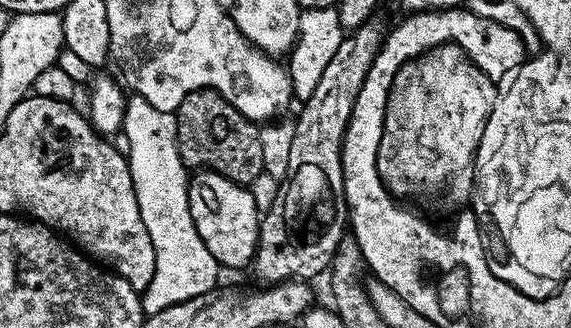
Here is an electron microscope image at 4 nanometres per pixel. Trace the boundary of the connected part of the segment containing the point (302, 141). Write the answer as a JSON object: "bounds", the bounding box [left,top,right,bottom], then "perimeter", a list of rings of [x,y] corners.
{"bounds":[251,16,387,283],"perimeter":[[[380,16],[348,31],[335,56],[328,61],[311,98],[300,103],[287,174],[280,183],[280,193],[259,222],[257,253],[251,263],[251,271],[261,281],[258,283],[313,280],[316,274],[324,275],[338,257],[347,234],[341,145],[363,80],[367,80],[367,72],[371,72],[371,64],[375,64],[386,37],[387,25]]]}

